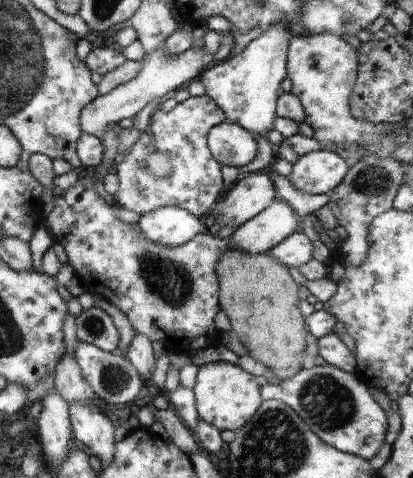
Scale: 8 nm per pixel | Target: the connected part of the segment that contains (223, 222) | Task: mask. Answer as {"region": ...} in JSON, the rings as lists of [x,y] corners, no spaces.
{"region":[[[266,172],[240,176],[225,195],[224,201],[217,206],[218,228],[229,226],[236,229],[247,224],[273,204],[276,198],[273,179]]]}

